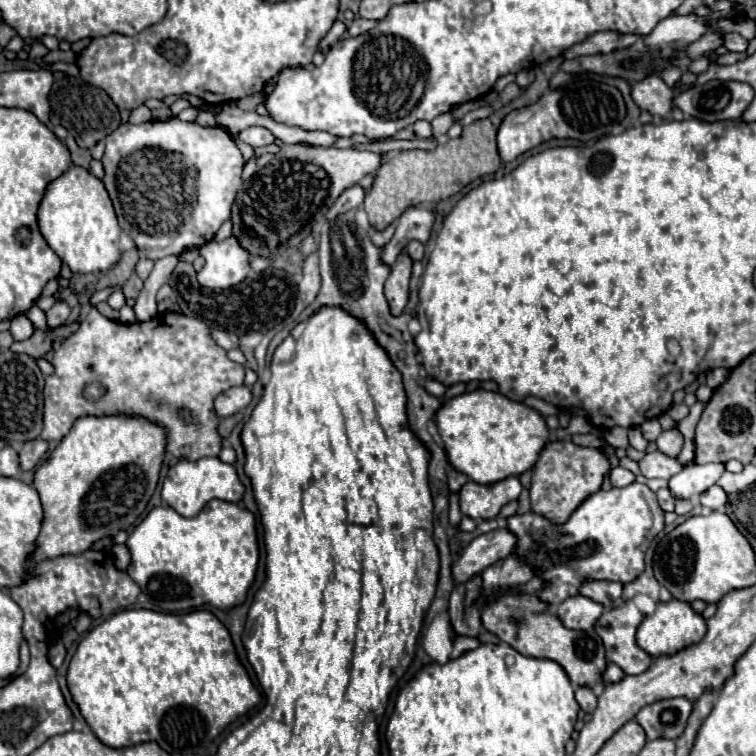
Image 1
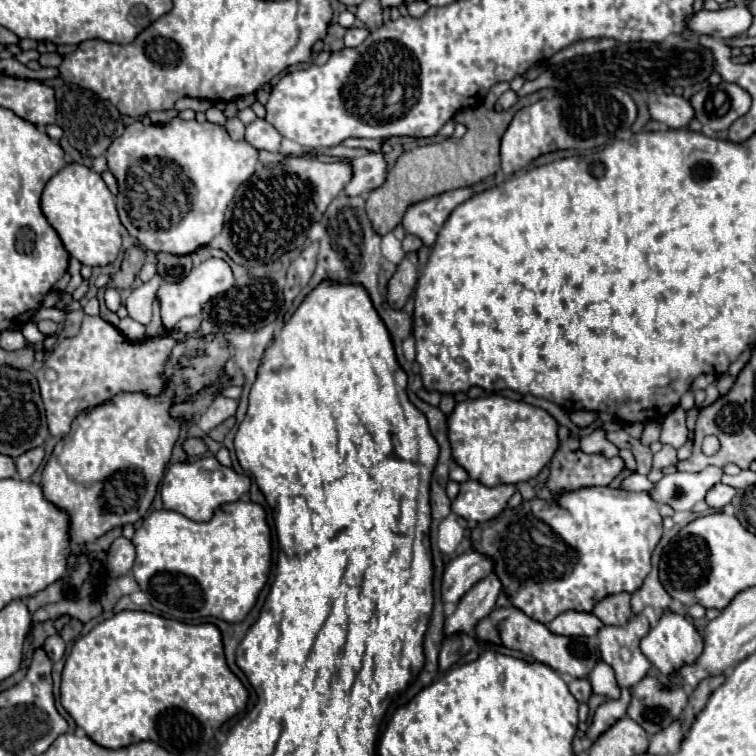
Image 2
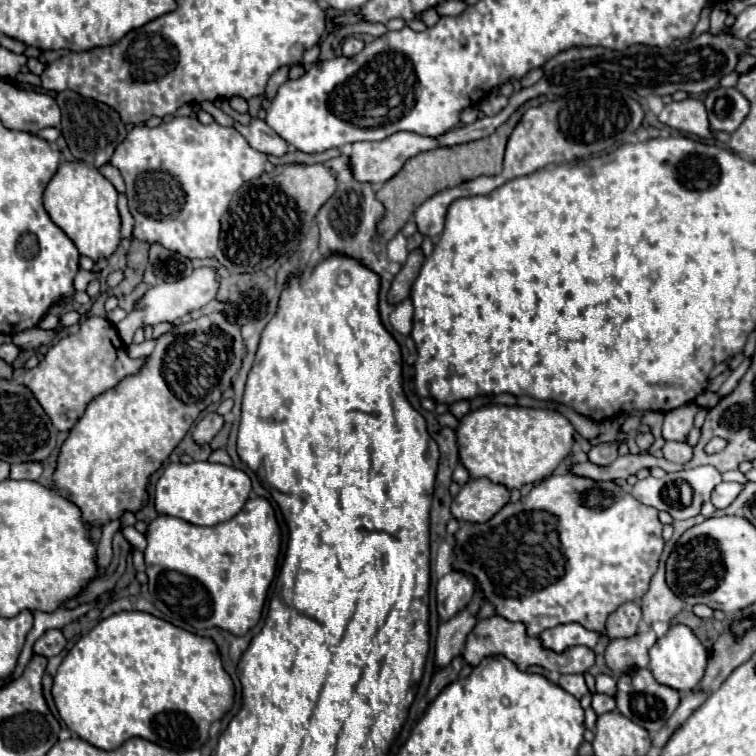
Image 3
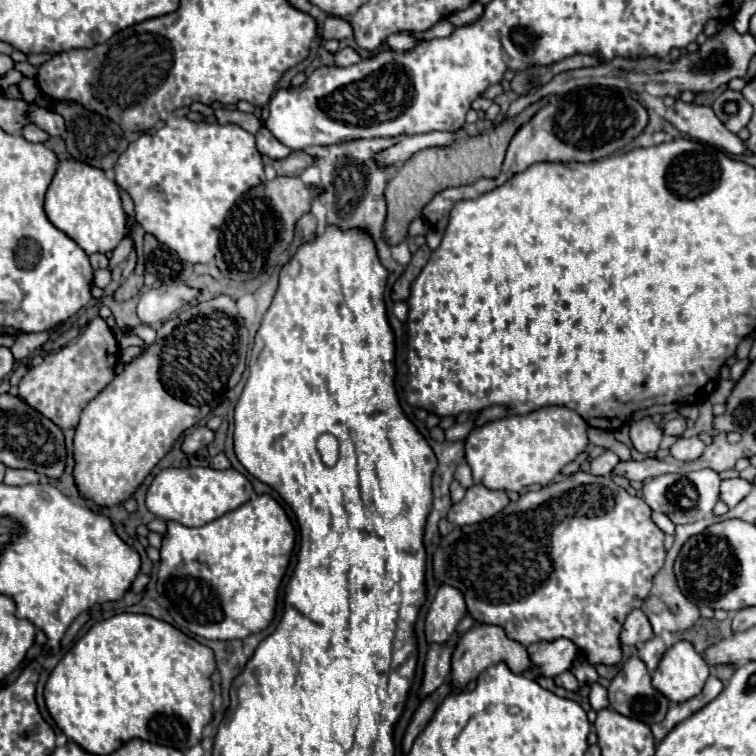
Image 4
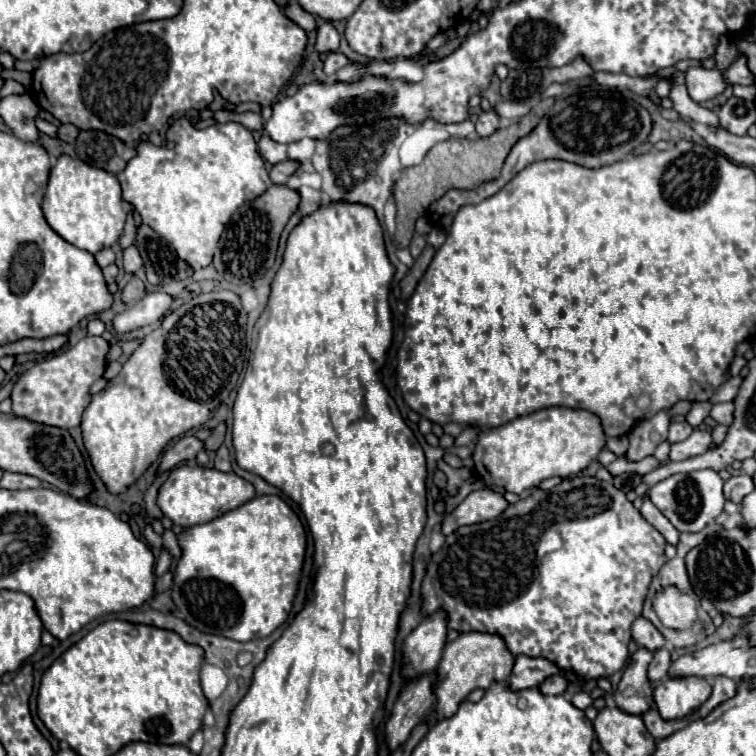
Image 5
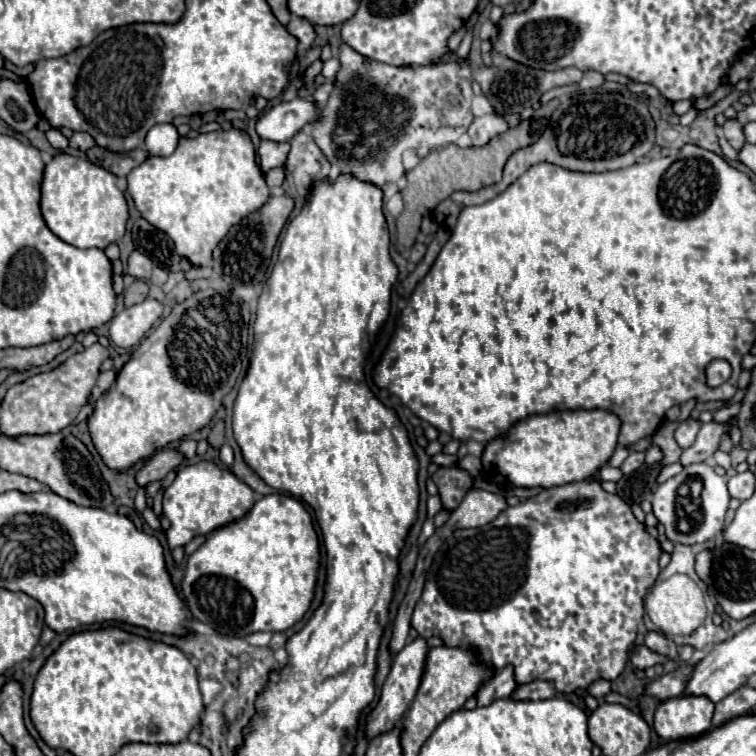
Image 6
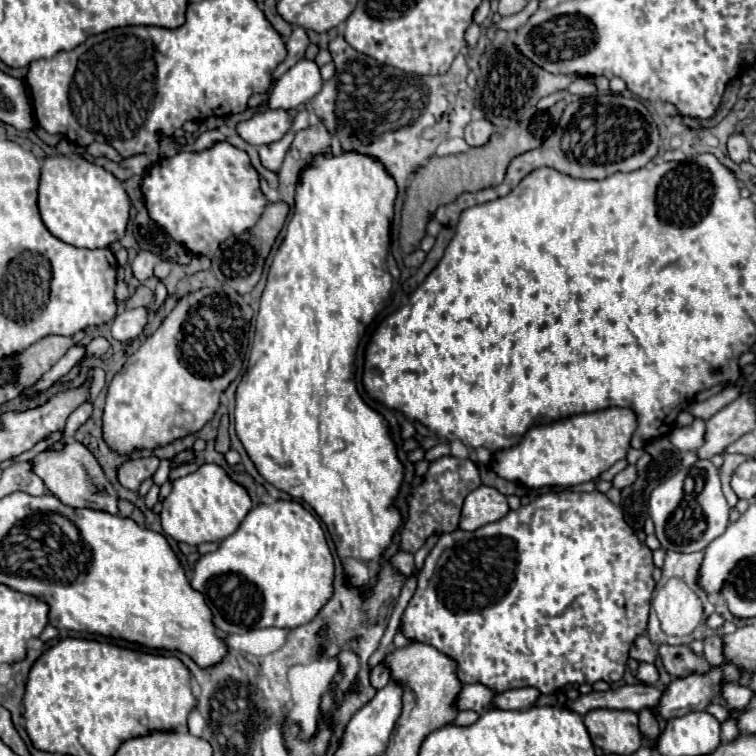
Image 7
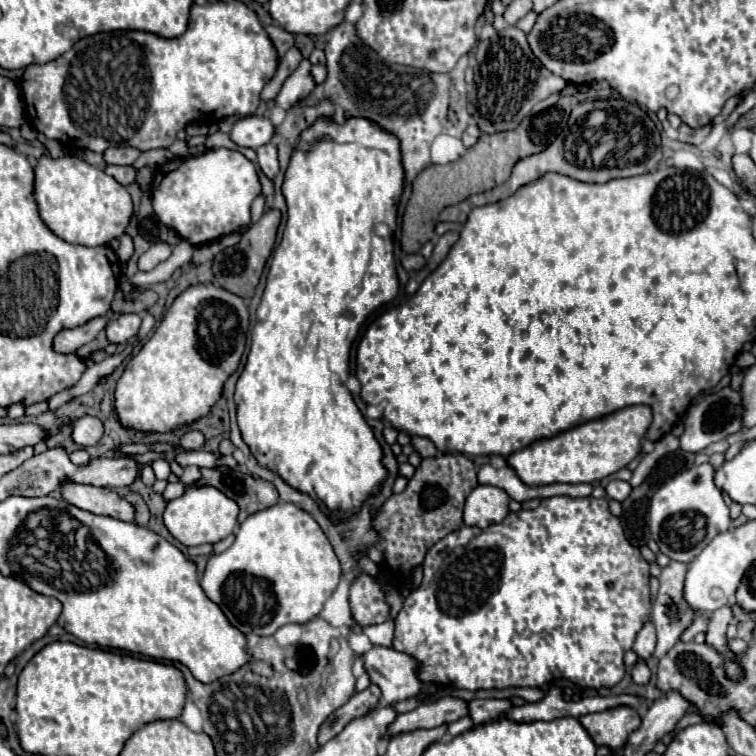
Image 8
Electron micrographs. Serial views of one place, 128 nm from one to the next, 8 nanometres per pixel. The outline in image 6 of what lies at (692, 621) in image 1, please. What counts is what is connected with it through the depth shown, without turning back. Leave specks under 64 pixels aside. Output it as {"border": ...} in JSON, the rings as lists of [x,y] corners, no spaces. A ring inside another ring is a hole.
{"border":[[[674,696],[660,700],[654,712],[654,730],[668,740],[694,738],[712,730],[714,704],[706,696]]]}

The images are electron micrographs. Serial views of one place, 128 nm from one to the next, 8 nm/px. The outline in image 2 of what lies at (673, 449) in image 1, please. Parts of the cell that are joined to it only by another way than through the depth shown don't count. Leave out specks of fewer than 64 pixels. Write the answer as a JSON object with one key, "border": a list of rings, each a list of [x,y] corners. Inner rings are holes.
{"border":[[[676,406],[662,424],[660,442],[680,448],[686,440],[688,440],[688,428],[686,428],[686,420],[684,420],[684,410],[680,406]]]}

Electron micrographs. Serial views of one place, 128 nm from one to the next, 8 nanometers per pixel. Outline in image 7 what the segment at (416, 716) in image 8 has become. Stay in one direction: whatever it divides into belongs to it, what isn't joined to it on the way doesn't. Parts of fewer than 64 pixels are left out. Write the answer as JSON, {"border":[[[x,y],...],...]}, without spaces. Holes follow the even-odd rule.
{"border":[[[466,684],[456,700],[460,710],[474,710],[478,714],[482,714],[484,710],[490,708],[492,700],[494,700],[496,692],[492,692],[492,688],[484,686],[484,684]]]}

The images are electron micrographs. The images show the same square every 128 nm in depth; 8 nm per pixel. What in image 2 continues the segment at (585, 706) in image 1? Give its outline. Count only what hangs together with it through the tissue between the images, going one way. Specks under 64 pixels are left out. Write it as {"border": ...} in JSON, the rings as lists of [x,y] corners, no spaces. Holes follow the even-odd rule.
{"border":[[[580,678],[580,680],[570,680],[570,692],[578,702],[588,702],[590,694],[592,694],[592,686],[588,682],[588,678]]]}

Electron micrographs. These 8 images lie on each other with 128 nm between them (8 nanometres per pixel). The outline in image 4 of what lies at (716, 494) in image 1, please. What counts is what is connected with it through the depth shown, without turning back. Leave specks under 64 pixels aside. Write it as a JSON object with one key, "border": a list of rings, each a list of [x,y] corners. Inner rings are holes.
{"border":[[[734,478],[734,480],[724,480],[722,488],[720,488],[720,500],[724,504],[728,504],[730,508],[736,506],[744,496],[748,496],[752,484],[742,480],[742,478]]]}

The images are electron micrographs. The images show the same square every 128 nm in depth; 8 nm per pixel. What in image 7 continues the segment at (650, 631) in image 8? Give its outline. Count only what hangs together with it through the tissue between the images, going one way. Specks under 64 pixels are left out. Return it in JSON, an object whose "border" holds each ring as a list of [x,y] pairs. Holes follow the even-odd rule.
{"border":[[[638,636],[632,650],[630,650],[630,658],[638,660],[638,662],[654,662],[656,660],[656,646],[648,640],[648,636]]]}

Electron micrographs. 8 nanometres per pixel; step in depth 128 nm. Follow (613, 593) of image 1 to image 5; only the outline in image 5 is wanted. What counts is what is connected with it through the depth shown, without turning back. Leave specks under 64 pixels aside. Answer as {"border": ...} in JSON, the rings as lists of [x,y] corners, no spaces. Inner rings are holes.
{"border":[[[642,616],[632,622],[630,632],[632,632],[632,640],[646,650],[658,650],[664,646],[664,636],[654,628],[654,624],[650,620],[646,620]]]}

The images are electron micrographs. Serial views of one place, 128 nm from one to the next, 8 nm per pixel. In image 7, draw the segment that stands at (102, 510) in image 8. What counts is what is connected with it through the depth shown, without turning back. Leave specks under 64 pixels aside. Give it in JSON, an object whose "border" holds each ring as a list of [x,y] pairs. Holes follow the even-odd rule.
{"border":[[[68,440],[60,450],[44,450],[36,454],[30,460],[30,464],[32,464],[32,472],[36,472],[36,476],[42,478],[46,488],[54,496],[58,496],[66,506],[92,508],[92,510],[104,510],[108,514],[118,514],[116,490],[112,488],[104,470],[100,468],[96,458],[84,444],[76,440]]]}

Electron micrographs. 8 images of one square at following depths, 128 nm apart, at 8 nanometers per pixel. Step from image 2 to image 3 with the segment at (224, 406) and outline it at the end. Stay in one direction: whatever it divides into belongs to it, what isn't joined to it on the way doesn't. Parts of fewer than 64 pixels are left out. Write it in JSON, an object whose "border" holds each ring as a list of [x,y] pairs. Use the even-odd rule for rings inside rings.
{"border":[[[208,412],[208,414],[196,424],[196,428],[194,428],[194,440],[196,440],[198,444],[208,444],[208,442],[218,434],[218,430],[222,428],[222,424],[224,424],[224,418],[222,418],[220,414]]]}

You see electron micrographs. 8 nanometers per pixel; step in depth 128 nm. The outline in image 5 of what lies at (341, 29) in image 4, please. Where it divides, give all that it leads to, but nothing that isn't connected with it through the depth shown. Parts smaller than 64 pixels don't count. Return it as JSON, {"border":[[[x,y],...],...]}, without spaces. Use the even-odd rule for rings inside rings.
{"border":[[[324,22],[324,24],[318,28],[316,50],[318,50],[318,52],[336,52],[336,50],[338,50],[338,44],[340,44],[340,34],[338,34],[338,30],[336,30],[330,22]]]}

